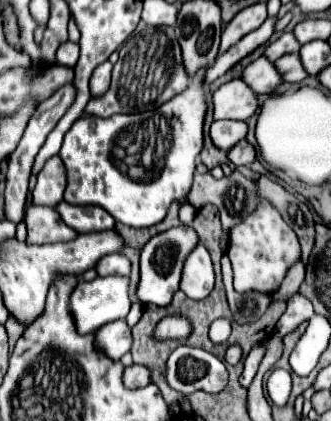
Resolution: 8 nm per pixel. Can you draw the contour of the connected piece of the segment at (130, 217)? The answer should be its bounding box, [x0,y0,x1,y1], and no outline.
[59,67,207,227]

